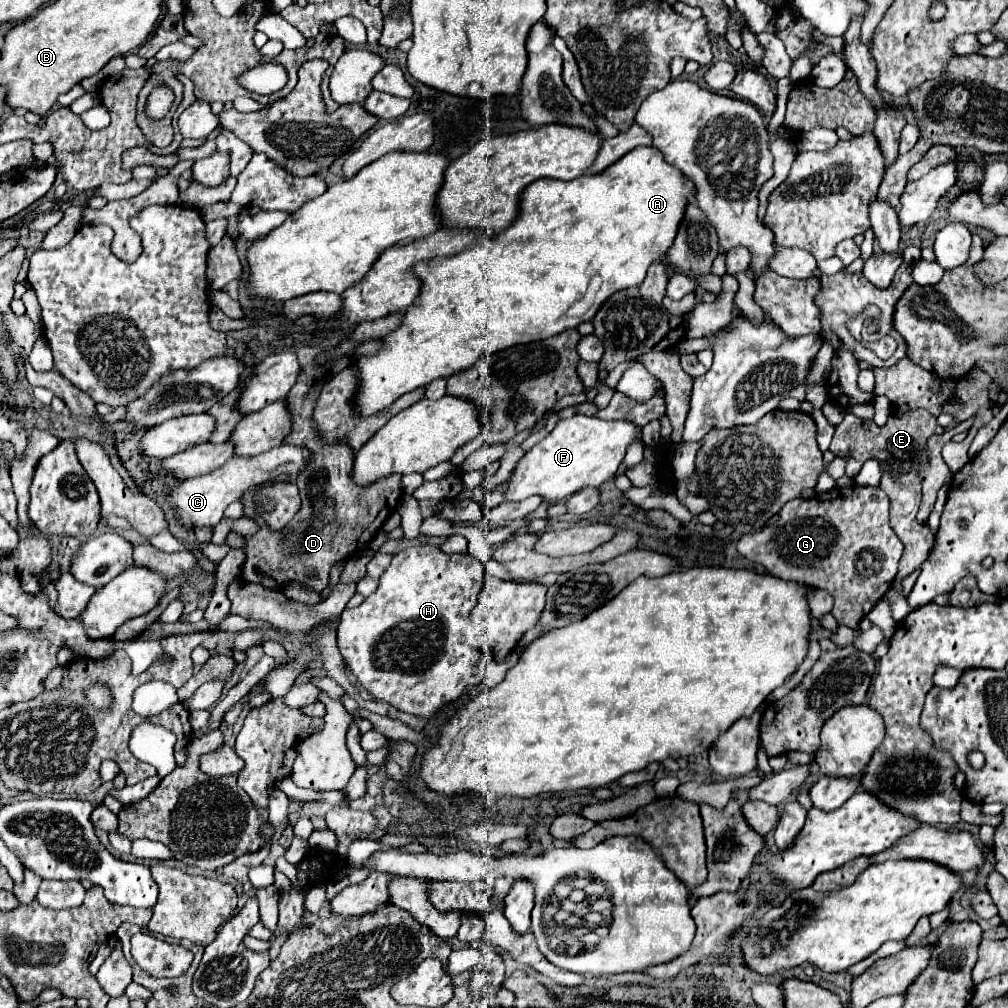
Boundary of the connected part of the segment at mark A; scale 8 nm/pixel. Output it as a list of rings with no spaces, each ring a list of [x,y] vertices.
[[[639,146],[631,152],[627,152],[621,160],[617,160],[615,164],[611,164],[609,168],[605,168],[603,172],[597,174],[583,174],[581,178],[575,180],[553,180],[553,178],[541,178],[537,182],[533,182],[531,186],[525,188],[523,194],[523,202],[521,202],[521,210],[519,210],[519,218],[517,222],[507,228],[505,232],[485,238],[481,242],[477,242],[473,248],[463,250],[455,256],[447,256],[447,258],[433,258],[429,262],[419,262],[415,266],[417,274],[421,274],[423,278],[423,288],[421,288],[421,296],[413,302],[413,306],[407,308],[405,316],[403,316],[403,324],[387,334],[385,340],[385,348],[379,350],[375,356],[357,356],[355,366],[359,370],[361,376],[361,386],[355,398],[355,408],[361,416],[369,416],[375,414],[387,406],[391,406],[399,396],[403,396],[405,392],[411,392],[419,386],[427,386],[431,380],[439,378],[439,376],[451,376],[457,370],[467,370],[469,366],[473,366],[473,362],[481,356],[481,354],[493,354],[497,350],[505,350],[509,346],[517,346],[517,344],[527,344],[527,342],[535,342],[535,340],[545,340],[549,336],[555,336],[563,330],[569,328],[577,328],[577,324],[591,320],[595,316],[595,312],[599,310],[599,306],[615,292],[619,292],[621,288],[629,288],[629,286],[637,286],[649,266],[655,260],[661,260],[661,256],[671,248],[673,238],[677,236],[677,230],[681,226],[681,218],[685,216],[685,208],[689,202],[693,202],[697,196],[697,186],[677,168],[669,166],[663,160],[661,150],[653,148],[653,146]]]

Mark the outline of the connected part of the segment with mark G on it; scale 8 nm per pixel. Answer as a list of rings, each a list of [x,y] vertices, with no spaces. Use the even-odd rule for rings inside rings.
[[[857,484],[849,488],[833,488],[817,496],[819,500],[797,498],[789,502],[789,506],[783,506],[775,524],[765,526],[759,532],[741,536],[737,550],[741,556],[761,564],[771,574],[777,574],[785,580],[807,582],[815,588],[827,590],[835,598],[831,614],[837,618],[837,622],[859,630],[861,618],[865,618],[875,608],[875,604],[891,590],[897,576],[897,564],[903,554],[903,542],[889,526],[889,496],[879,486],[863,488]]]

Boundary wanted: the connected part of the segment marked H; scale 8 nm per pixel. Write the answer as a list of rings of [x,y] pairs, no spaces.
[[[435,544],[411,546],[397,552],[391,560],[391,566],[379,578],[377,590],[367,596],[357,608],[343,610],[341,614],[337,648],[349,672],[353,672],[359,684],[373,698],[385,700],[403,712],[425,718],[435,716],[443,706],[467,694],[475,686],[475,676],[477,682],[483,680],[481,662],[485,656],[481,650],[471,648],[465,640],[465,626],[481,594],[483,576],[483,562],[467,552],[447,554]]]

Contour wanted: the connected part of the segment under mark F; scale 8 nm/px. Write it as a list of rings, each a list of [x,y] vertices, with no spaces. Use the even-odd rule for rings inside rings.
[[[583,414],[559,420],[557,426],[519,460],[505,500],[523,500],[539,494],[545,500],[555,502],[583,490],[585,486],[599,488],[615,476],[627,448],[639,440],[641,426],[629,420],[601,420],[597,416]]]

